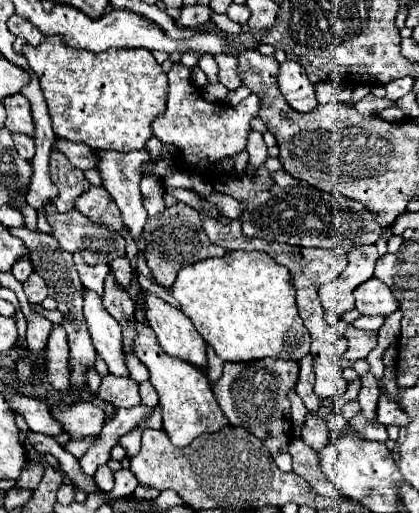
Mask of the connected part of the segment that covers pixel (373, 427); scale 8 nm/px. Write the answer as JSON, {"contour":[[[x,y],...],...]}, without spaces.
{"contour":[[[359,411],[348,424],[353,431],[356,434],[358,433],[359,437],[363,439],[381,443],[385,443],[388,440],[386,427],[377,421],[373,423],[367,421],[361,411]]]}

